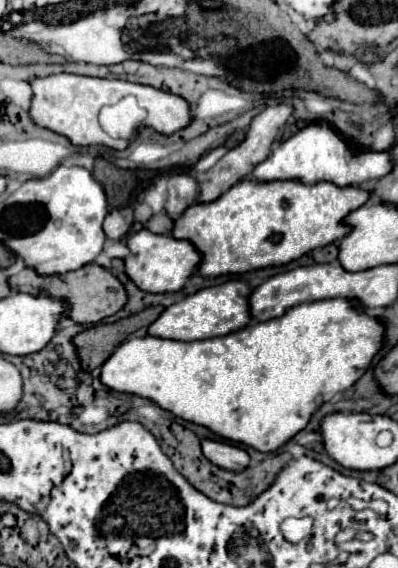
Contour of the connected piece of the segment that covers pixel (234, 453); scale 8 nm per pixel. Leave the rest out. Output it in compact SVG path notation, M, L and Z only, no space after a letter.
M203 438L201 450L203 450L205 458L209 458L209 462L213 462L215 466L221 466L225 470L243 470L249 464L249 454L243 448L227 444L227 442Z

